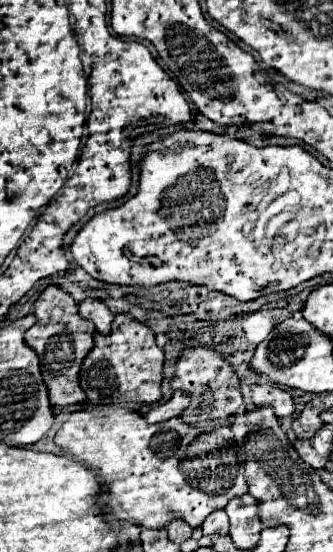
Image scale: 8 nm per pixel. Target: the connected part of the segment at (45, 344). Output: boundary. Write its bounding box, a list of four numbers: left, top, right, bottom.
[26,286,94,412]

